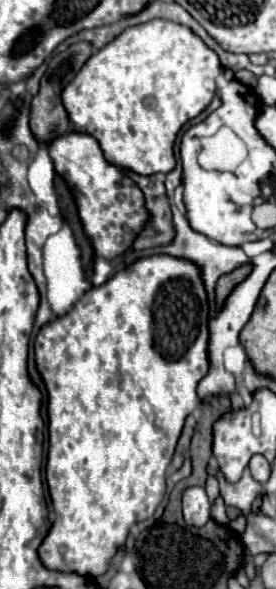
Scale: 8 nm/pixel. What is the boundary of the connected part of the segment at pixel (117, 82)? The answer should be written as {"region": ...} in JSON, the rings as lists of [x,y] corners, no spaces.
{"region":[[[149,20],[141,26],[125,28],[115,40],[95,52],[75,78],[63,88],[61,98],[75,132],[97,138],[109,164],[137,174],[171,172],[175,168],[173,144],[181,126],[199,116],[215,94],[215,80],[221,74],[219,58],[187,26],[169,20]]]}

